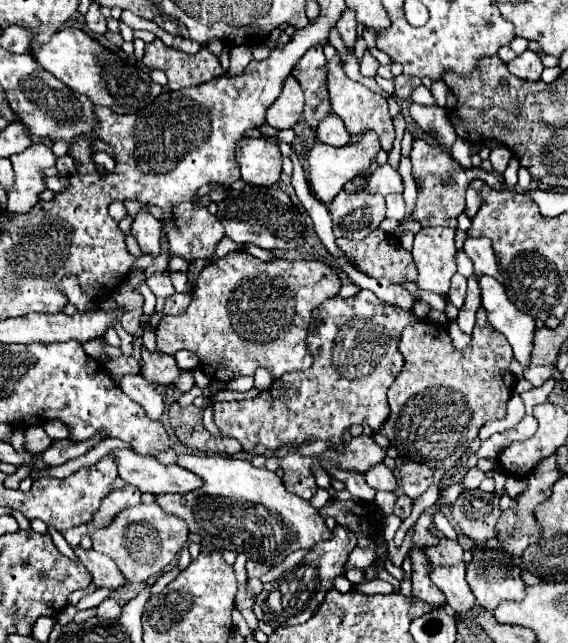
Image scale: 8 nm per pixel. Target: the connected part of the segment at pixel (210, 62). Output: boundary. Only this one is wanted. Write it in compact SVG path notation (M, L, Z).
M154 40L152 44L146 44L142 62L150 70L164 70L170 90L200 86L218 76L224 76L218 58L206 46L196 54L184 54L174 48L166 48L160 40Z

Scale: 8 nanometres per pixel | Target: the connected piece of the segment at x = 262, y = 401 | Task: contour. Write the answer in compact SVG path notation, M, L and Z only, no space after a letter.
M360 290L352 298L326 300L316 308L314 318L306 338L306 348L314 358L308 370L284 374L252 400L212 404L220 432L238 440L244 450L264 444L276 452L286 444L326 440L330 448L342 452L344 430L358 424L378 432L388 420L386 390L402 372L398 342L402 330L418 320L414 312L390 306L370 290Z

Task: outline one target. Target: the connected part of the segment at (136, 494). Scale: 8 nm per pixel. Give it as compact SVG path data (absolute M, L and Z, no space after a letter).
M126 484L124 488L120 490L112 490L100 504L98 512L94 514L92 522L88 524L80 524L80 526L74 526L72 530L68 530L64 534L64 538L68 540L68 544L72 548L76 548L80 544L80 536L82 534L92 534L96 530L108 526L122 510L130 508L130 506L136 506L140 504L140 498L142 498L142 492L130 484Z

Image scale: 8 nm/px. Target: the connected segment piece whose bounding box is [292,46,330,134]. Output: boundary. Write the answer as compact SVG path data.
M322 46L310 48L292 70L292 76L298 80L306 98L304 120L316 134L316 126L330 114L326 88L326 58Z

